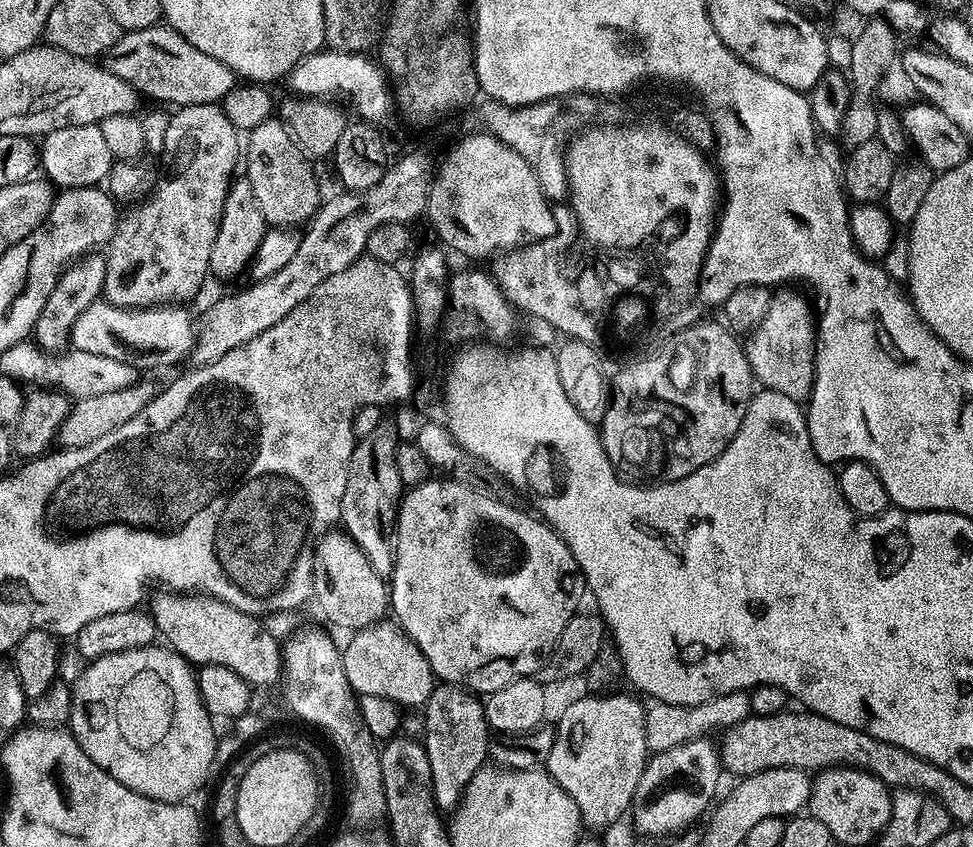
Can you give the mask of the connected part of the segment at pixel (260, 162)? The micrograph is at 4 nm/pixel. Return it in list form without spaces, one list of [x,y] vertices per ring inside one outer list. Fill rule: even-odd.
[[[269,118],[247,129],[242,144],[242,168],[248,171],[246,178],[269,225],[298,226],[302,220],[308,222],[317,215],[322,195],[307,162],[305,153],[283,120]]]

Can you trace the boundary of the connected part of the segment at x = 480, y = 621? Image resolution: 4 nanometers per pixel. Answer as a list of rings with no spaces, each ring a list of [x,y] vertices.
[[[428,478],[416,487],[409,487],[403,493],[399,509],[396,513],[396,530],[394,547],[396,550],[396,565],[390,581],[390,608],[396,617],[395,623],[422,650],[426,662],[430,662],[432,675],[437,681],[446,684],[459,684],[473,694],[497,692],[510,682],[532,678],[539,673],[540,668],[548,659],[548,644],[556,644],[556,640],[566,630],[564,620],[572,620],[578,609],[572,604],[572,592],[566,590],[562,582],[562,570],[570,560],[568,547],[560,540],[560,536],[535,515],[527,516],[520,508],[512,504],[503,504],[476,488],[467,488],[464,484],[455,484],[455,479],[448,478],[443,484],[440,480]]]

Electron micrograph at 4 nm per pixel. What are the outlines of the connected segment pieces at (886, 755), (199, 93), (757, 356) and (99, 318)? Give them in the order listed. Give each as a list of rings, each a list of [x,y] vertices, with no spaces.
[[[784,712],[781,716],[749,715],[747,719],[729,727],[723,733],[724,741],[718,745],[723,771],[733,772],[736,778],[753,776],[771,768],[802,768],[822,770],[831,766],[853,766],[877,776],[883,784],[905,786],[926,794],[934,791],[934,774],[938,766],[918,758],[890,742],[875,740],[862,730],[842,726],[814,712]]]
[[[167,26],[127,31],[108,54],[106,66],[112,74],[131,82],[141,95],[172,102],[174,106],[219,103],[236,84],[235,73],[224,63],[203,54],[185,36]]]
[[[776,300],[768,306],[768,312],[751,329],[752,337],[742,351],[748,357],[748,365],[757,385],[767,391],[784,394],[795,402],[804,402],[812,395],[812,383],[816,380],[816,344],[818,320],[812,316],[812,308],[804,300]]]
[[[97,302],[78,314],[72,324],[70,344],[75,351],[102,354],[115,360],[125,359],[124,344],[136,350],[166,352],[172,358],[185,357],[194,343],[194,326],[190,324],[186,309],[184,306],[162,306],[127,310],[115,308],[107,302]]]

